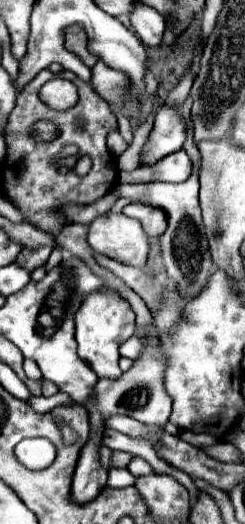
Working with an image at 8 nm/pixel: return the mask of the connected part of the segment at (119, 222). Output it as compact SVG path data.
M113 211L89 223L87 243L93 251L133 267L143 267L149 251L149 237L143 233L139 221Z

